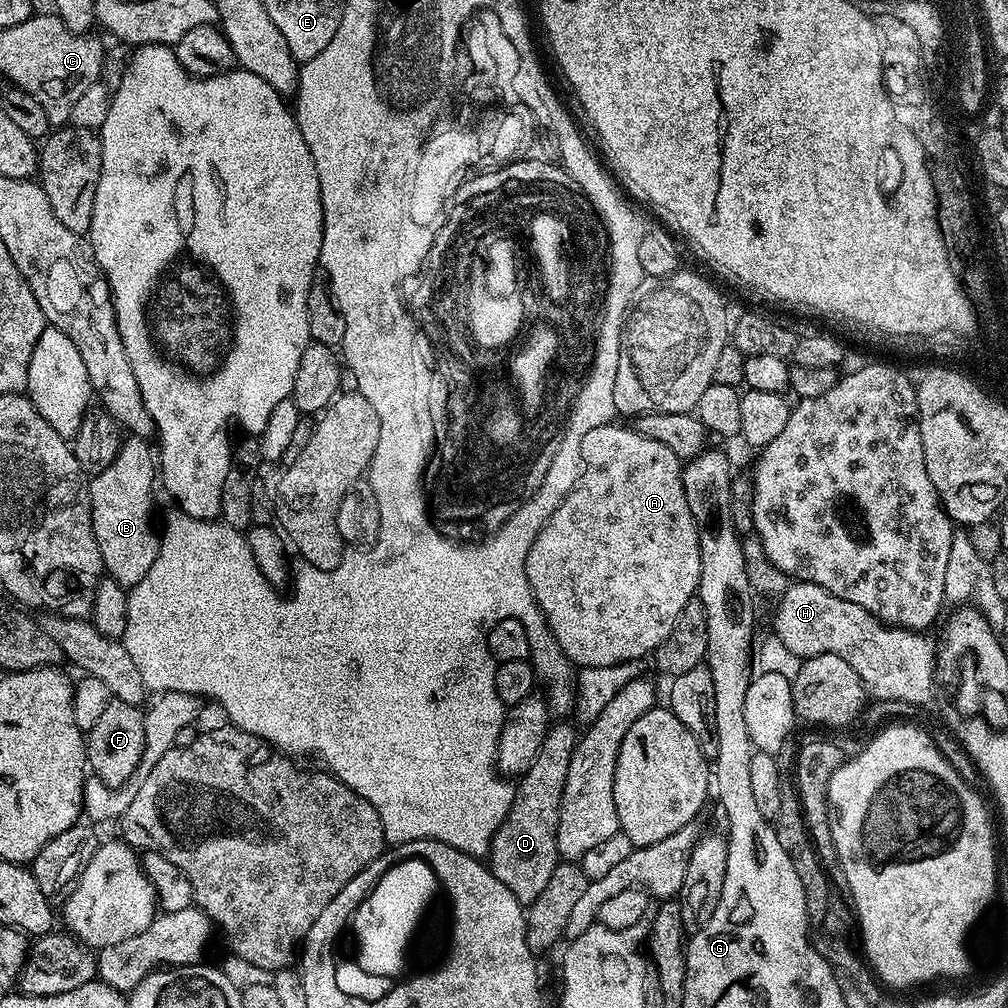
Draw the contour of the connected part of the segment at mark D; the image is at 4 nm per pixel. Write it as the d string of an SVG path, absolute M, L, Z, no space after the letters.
M553 723L549 727L546 738L542 742L542 750L538 750L538 758L534 758L534 766L530 766L530 770L526 770L526 774L519 777L515 785L516 800L504 824L498 826L498 830L492 836L492 845L488 848L486 863L491 868L494 878L498 878L498 882L502 882L502 886L506 886L506 890L510 890L514 898L518 898L518 902L525 906L533 904L538 894L542 894L550 874L554 874L558 863L556 850L558 814L562 806L562 790L566 786L566 770L570 770L570 758L576 748L577 739L577 729L572 729L568 724Z

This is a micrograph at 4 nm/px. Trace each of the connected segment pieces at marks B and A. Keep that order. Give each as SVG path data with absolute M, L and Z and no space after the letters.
M129 435L121 443L118 454L106 470L95 473L88 481L90 506L92 507L92 525L94 538L98 542L98 550L102 554L102 562L107 579L118 582L126 589L131 589L154 566L154 558L158 558L160 536L152 529L152 487L158 484L158 464L154 452L148 449L149 441L142 436Z
M613 422L598 426L598 430L590 430L590 434L582 438L580 463L582 471L575 489L565 496L563 502L554 510L554 514L550 514L538 538L534 538L534 546L530 546L530 554L526 554L526 578L544 615L548 630L552 632L565 658L573 665L580 668L597 668L640 662L647 652L648 655L655 653L657 646L666 638L666 634L674 630L674 622L678 622L678 614L682 614L686 602L694 599L700 587L698 530L690 514L690 506L686 506L686 494L682 490L680 477L682 461L674 454L674 450L670 450L670 446L662 446L662 442L654 442L654 438L646 438L638 434L635 427L623 428L619 422Z

